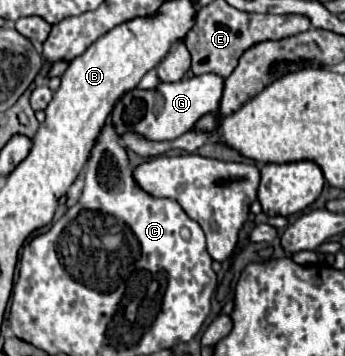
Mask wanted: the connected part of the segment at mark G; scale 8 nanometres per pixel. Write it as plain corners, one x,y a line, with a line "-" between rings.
214,73
184,79
178,83
160,83
160,99
156,89
134,89
118,99
118,103
112,109
112,121
120,135
124,135
126,131
136,131
152,141
176,139
190,131
190,127
194,127
194,123
202,119
206,111
214,111
214,107
218,107
218,99
222,99
222,83
224,77

